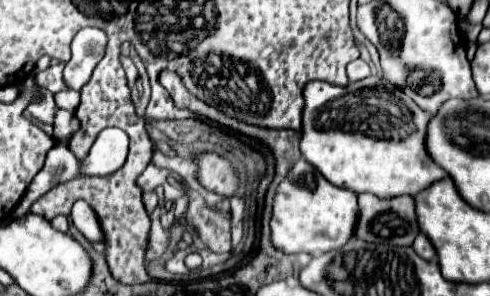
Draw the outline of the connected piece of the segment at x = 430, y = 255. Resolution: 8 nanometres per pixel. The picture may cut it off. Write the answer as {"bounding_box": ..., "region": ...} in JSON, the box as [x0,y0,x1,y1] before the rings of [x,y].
{"bounding_box":[412,234,436,260],"region":[[[418,234],[412,246],[416,248],[416,252],[418,252],[422,258],[426,258],[426,260],[436,260],[436,252],[434,252],[434,248],[432,248],[434,244],[430,244],[430,238],[428,238],[428,236]]]}

